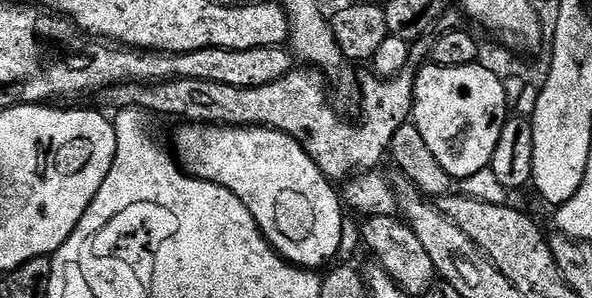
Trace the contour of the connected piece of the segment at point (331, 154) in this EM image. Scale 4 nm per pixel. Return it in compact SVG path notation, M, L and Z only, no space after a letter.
M294 68L286 76L282 76L282 80L274 80L274 84L262 84L262 88L230 88L230 84L214 84L210 80L186 80L185 78L175 78L169 82L158 82L155 84L145 84L143 82L123 82L121 86L109 86L103 91L102 97L112 105L113 111L117 110L143 110L149 115L157 116L161 114L164 118L184 118L180 120L187 120L192 124L203 124L205 126L265 126L271 130L278 132L286 132L286 136L290 136L294 140L298 140L298 144L302 144L302 148L306 153L312 156L312 159L318 164L318 168L330 180L347 180L361 172L375 170L381 164L380 161L386 158L389 153L392 141L394 140L394 132L398 132L398 128L409 125L412 116L412 93L414 92L414 84L416 83L415 73L411 69L403 70L398 76L387 79L379 76L371 76L364 83L361 84L360 90L358 86L358 98L360 94L360 106L364 109L364 123L361 126L351 126L348 122L343 122L334 111L328 107L328 98L324 95L324 82L326 83L325 75L321 74L315 68Z

